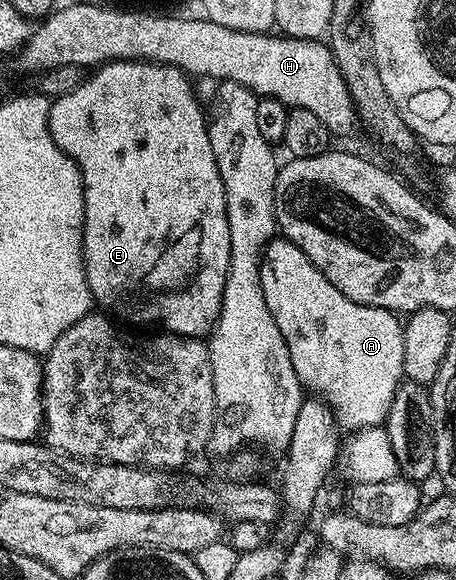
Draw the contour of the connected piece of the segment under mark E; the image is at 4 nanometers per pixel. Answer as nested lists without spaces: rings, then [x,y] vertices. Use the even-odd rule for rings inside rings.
[[[110,60],[107,64],[94,67],[86,75],[85,81],[75,86],[75,90],[71,90],[71,94],[56,97],[50,103],[49,133],[55,146],[59,146],[59,150],[66,152],[77,163],[77,168],[81,172],[81,184],[85,187],[83,254],[87,286],[93,295],[94,305],[110,313],[118,312],[113,314],[122,321],[130,320],[131,323],[137,324],[142,320],[145,324],[157,324],[153,326],[174,332],[176,336],[205,338],[212,333],[221,313],[231,262],[231,230],[227,226],[225,187],[223,178],[219,174],[219,166],[215,162],[215,154],[211,150],[207,116],[205,120],[205,112],[201,109],[201,104],[197,101],[197,96],[189,83],[191,83],[190,77],[180,68],[170,64],[155,64],[152,60]]]

